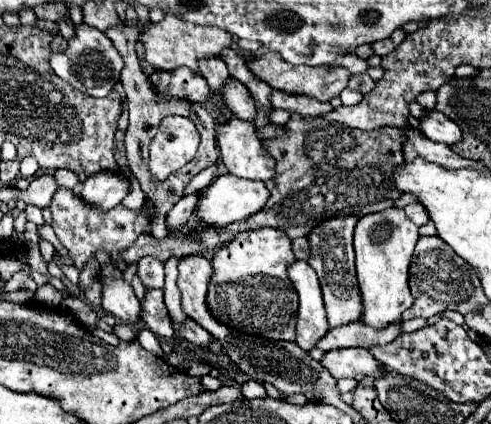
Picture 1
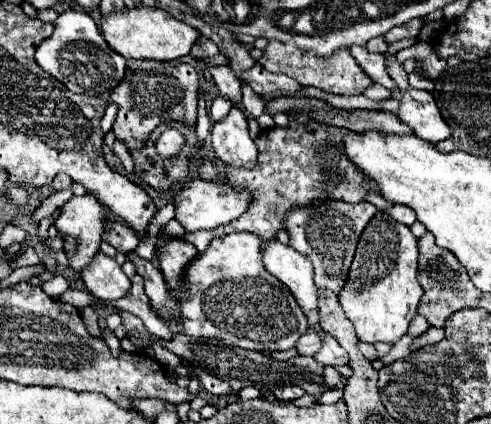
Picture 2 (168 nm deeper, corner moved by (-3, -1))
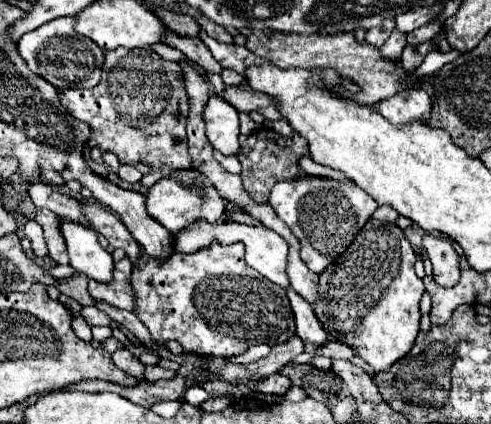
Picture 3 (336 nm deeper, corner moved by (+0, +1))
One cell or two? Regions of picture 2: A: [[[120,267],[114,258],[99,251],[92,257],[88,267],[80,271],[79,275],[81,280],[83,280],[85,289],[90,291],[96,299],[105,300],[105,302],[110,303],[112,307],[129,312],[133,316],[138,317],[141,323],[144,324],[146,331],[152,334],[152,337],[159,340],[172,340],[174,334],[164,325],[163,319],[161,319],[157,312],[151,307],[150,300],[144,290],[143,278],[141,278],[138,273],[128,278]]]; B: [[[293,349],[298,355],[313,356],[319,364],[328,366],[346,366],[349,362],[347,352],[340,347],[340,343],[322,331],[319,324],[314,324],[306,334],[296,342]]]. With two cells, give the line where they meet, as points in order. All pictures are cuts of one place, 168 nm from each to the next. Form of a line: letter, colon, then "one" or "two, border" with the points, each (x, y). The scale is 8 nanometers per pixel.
A: two, border (130, 277), (130, 286), (126, 294), (109, 302)
B: two, border (310, 329), (316, 332), (322, 339), (319, 349), (314, 354), (315, 356)

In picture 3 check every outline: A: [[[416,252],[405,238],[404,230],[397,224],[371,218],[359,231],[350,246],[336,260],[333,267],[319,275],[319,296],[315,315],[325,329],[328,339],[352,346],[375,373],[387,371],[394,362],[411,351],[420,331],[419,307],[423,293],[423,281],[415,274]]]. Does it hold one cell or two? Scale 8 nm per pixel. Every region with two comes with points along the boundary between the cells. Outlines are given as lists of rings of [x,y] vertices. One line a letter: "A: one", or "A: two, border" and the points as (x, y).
A: one

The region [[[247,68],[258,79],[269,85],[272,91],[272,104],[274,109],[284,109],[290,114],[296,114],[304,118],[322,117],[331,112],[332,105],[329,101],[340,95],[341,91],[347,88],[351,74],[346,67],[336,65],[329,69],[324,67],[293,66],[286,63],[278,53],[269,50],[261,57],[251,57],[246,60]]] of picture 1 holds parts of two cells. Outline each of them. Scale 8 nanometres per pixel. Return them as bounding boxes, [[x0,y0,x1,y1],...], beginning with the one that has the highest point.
[[246,50,352,102],[272,90,333,118]]

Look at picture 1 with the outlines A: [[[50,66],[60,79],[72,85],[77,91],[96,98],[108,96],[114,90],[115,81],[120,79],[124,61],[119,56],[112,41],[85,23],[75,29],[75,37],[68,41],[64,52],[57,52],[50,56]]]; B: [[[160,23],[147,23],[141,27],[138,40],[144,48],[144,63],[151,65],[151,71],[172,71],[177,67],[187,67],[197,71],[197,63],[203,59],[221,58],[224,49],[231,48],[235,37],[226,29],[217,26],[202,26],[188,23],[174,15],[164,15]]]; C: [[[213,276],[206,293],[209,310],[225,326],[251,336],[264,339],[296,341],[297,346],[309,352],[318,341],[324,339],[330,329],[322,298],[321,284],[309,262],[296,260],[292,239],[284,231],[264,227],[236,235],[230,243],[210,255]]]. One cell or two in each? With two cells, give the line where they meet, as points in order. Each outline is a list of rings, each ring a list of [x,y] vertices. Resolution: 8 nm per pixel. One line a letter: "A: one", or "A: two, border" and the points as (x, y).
A: one
B: one
C: two, border (296, 260), (287, 269), (298, 299), (295, 340)

